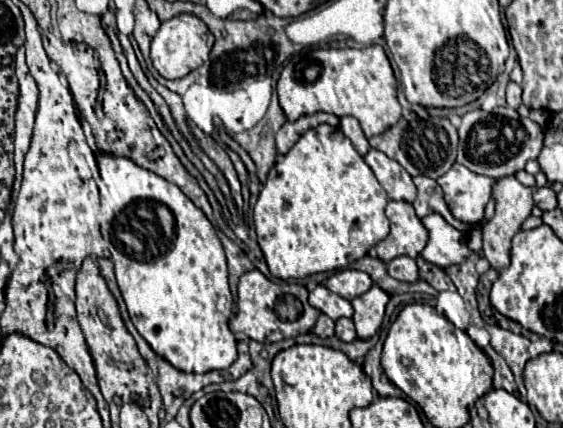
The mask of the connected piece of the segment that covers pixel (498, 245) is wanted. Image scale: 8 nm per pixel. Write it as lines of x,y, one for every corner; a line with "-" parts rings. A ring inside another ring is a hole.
504,176
500,180
494,182
492,186
492,198
496,202
496,210
494,210
494,218
486,222
486,226
482,228
482,242
484,242
484,256
490,262
490,266
494,270
502,270
504,266
508,266
510,260
510,240
512,236
520,230
522,222
530,216
532,212
532,188
524,186
516,176

